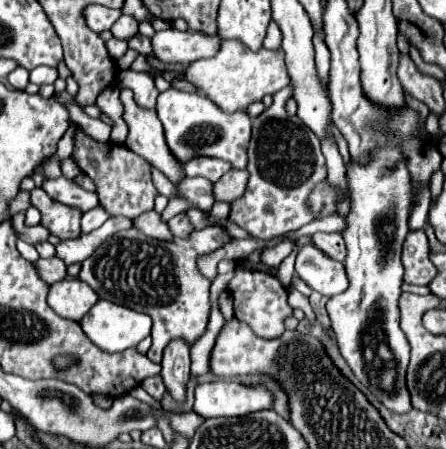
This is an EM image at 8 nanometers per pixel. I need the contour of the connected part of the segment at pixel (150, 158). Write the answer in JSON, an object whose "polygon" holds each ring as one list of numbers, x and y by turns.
{"polygon":[[120,89,120,101,124,103,124,119,130,127,126,147,132,147,136,155,144,157,152,167,162,171,174,185,178,185,186,177,184,165,180,165,180,161,166,145,164,129,156,111,138,107,130,89]]}

